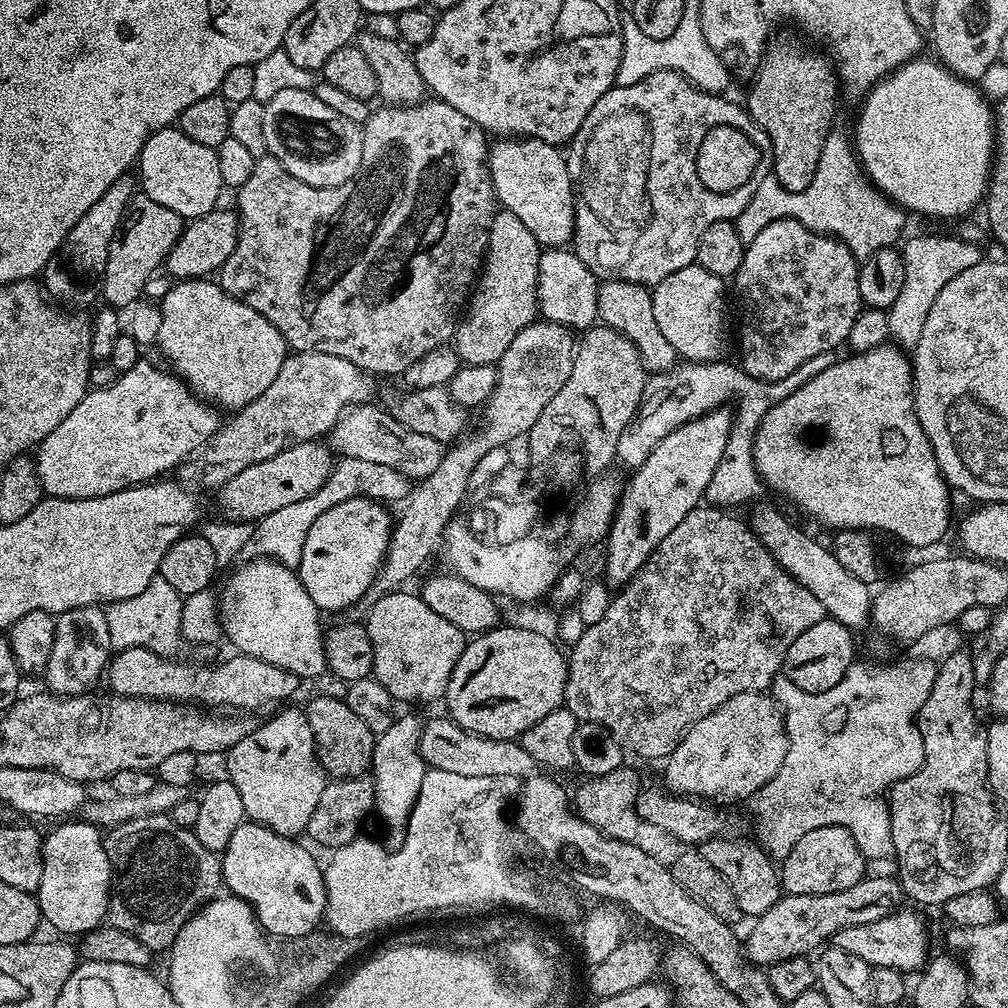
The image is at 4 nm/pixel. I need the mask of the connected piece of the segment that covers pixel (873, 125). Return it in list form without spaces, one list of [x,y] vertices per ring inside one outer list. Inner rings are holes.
[[[917,58],[908,61],[896,71],[891,72],[889,76],[884,77],[879,84],[872,87],[871,92],[863,97],[864,105],[860,108],[860,117],[856,120],[856,140],[854,136],[854,156],[858,161],[863,175],[887,199],[891,200],[898,208],[907,210],[909,213],[921,212],[924,216],[933,216],[936,220],[952,220],[955,216],[967,217],[976,208],[976,203],[985,199],[988,191],[988,178],[992,174],[992,158],[994,155],[994,112],[984,101],[984,96],[979,92],[977,85],[970,80],[964,80],[961,76],[955,76],[954,73],[945,68],[943,64],[935,59],[924,60]]]

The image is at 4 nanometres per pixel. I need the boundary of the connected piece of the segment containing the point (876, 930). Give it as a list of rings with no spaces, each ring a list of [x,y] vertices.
[[[903,910],[894,911],[888,917],[876,922],[838,930],[830,939],[830,944],[831,947],[841,948],[862,958],[872,968],[890,966],[905,974],[912,974],[923,969],[930,956],[928,928],[924,925],[923,918],[916,912],[903,912]]]

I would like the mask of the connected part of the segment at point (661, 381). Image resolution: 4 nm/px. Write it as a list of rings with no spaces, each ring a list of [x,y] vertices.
[[[831,355],[819,356],[818,358],[810,358],[810,362],[806,362],[802,366],[798,366],[798,370],[794,374],[790,374],[786,378],[782,378],[781,380],[755,380],[752,376],[747,376],[744,373],[744,369],[737,366],[735,363],[728,364],[729,362],[725,362],[724,360],[713,360],[711,362],[680,362],[680,365],[677,368],[672,368],[669,372],[660,372],[657,376],[649,375],[647,377],[646,383],[644,385],[644,399],[640,405],[640,411],[630,428],[630,435],[625,434],[623,438],[618,442],[618,446],[616,447],[616,454],[619,460],[619,463],[624,464],[632,464],[631,466],[639,466],[642,461],[648,456],[648,453],[652,451],[653,446],[657,444],[659,440],[662,438],[666,438],[666,434],[670,434],[675,428],[678,426],[682,426],[686,422],[690,422],[691,420],[697,420],[700,416],[705,416],[707,412],[715,412],[717,410],[723,409],[724,404],[728,404],[733,400],[736,403],[736,416],[734,412],[734,419],[731,421],[729,430],[728,430],[728,441],[726,442],[726,446],[724,447],[724,453],[722,454],[722,462],[718,462],[718,466],[714,470],[714,474],[710,478],[710,482],[708,483],[708,491],[706,493],[706,500],[709,505],[719,506],[724,510],[732,510],[732,507],[735,504],[744,504],[747,500],[755,501],[757,498],[755,496],[760,496],[763,492],[766,492],[766,485],[763,480],[760,479],[760,475],[756,472],[756,463],[754,462],[754,450],[752,447],[754,446],[754,438],[756,437],[756,431],[758,430],[758,426],[762,422],[762,418],[766,418],[766,414],[773,406],[775,406],[778,402],[782,402],[782,398],[786,398],[790,394],[794,394],[794,390],[798,390],[803,384],[808,381],[810,378],[814,378],[818,374],[822,374],[822,370],[826,370],[832,363],[834,363],[833,357]]]

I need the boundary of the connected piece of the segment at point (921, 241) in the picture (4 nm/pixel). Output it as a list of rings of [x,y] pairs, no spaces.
[[[916,236],[910,239],[900,253],[903,258],[903,282],[901,293],[887,311],[888,330],[893,341],[905,349],[916,346],[922,334],[922,325],[930,312],[934,299],[941,293],[947,282],[976,265],[982,258],[979,245],[965,238],[946,236]]]

